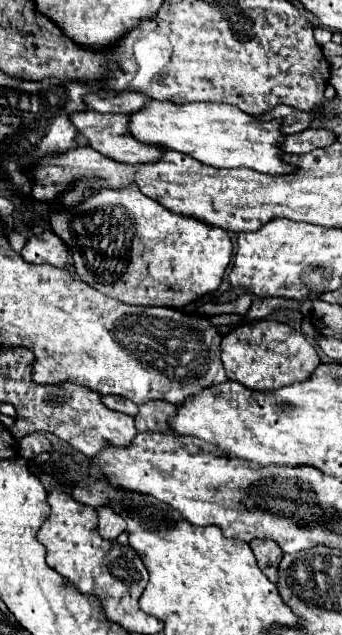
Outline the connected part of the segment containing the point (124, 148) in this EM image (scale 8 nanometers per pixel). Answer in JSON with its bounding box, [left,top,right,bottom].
[69,110,161,164]

